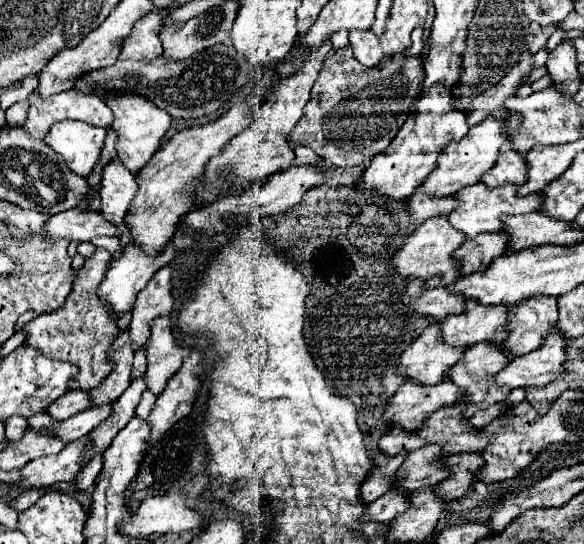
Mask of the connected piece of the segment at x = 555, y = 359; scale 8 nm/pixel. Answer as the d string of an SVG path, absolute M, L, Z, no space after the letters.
M547 333L539 349L511 359L509 365L495 375L495 383L509 389L525 385L541 387L551 383L563 369L565 345L567 339L559 337L559 333Z

